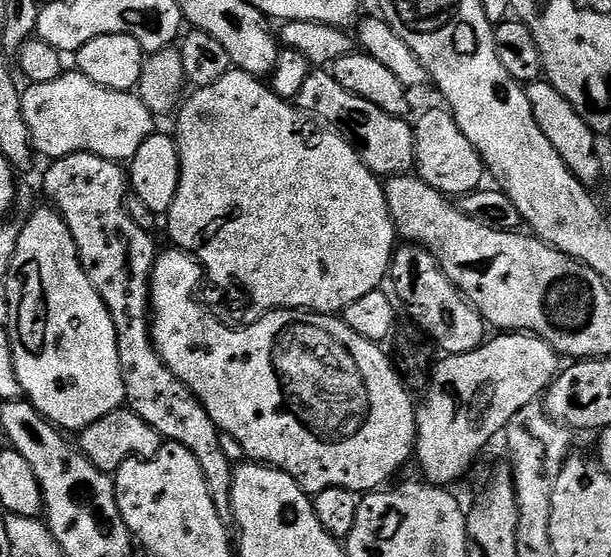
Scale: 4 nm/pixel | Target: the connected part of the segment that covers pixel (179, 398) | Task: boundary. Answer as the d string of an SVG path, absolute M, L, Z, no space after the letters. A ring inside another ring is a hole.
M76 152L63 158L55 158L46 170L46 194L50 197L49 205L58 211L64 222L68 224L68 232L72 232L72 240L76 240L76 248L80 256L80 264L92 280L92 288L100 292L100 300L108 308L112 316L112 324L116 324L116 344L120 352L120 372L124 376L125 405L144 424L152 424L167 442L184 444L192 456L200 463L200 472L204 472L204 480L208 480L208 493L212 495L212 504L216 504L216 512L220 512L220 520L227 524L234 521L232 508L232 484L234 483L235 463L224 456L224 448L220 448L222 431L208 416L204 404L186 385L179 380L164 364L164 360L156 352L154 337L150 334L152 311L150 309L150 277L154 271L156 249L151 231L142 230L128 216L126 200L128 197L128 174L119 163L104 156L96 156L92 152Z

